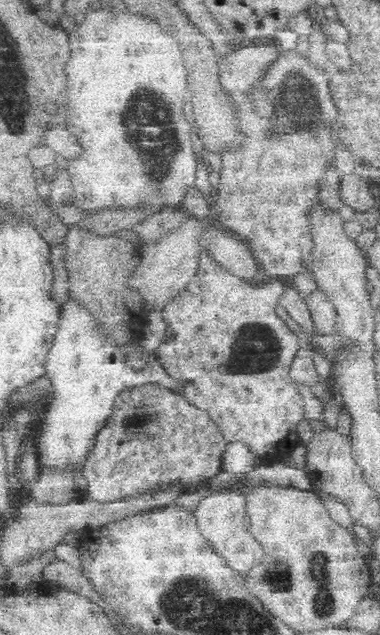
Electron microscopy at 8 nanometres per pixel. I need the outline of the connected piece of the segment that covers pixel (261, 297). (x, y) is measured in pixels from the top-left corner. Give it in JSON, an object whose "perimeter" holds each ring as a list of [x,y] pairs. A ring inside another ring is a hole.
{"perimeter":[[[203,251],[198,258],[198,267],[194,278],[187,283],[185,290],[165,308],[163,322],[165,322],[165,340],[159,346],[161,362],[165,370],[183,382],[185,398],[195,406],[203,408],[209,413],[211,420],[219,425],[219,430],[224,434],[228,443],[243,442],[251,451],[258,455],[275,454],[281,458],[289,454],[298,444],[297,424],[303,420],[303,398],[296,389],[296,383],[289,378],[289,366],[297,352],[301,352],[298,339],[281,320],[275,307],[279,304],[280,292],[274,279],[266,279],[265,284],[259,286],[227,286],[231,282],[229,275],[214,258],[207,258],[207,251]],[[247,354],[277,354],[275,360],[265,360],[263,366],[259,362],[251,364],[251,356]]]}

